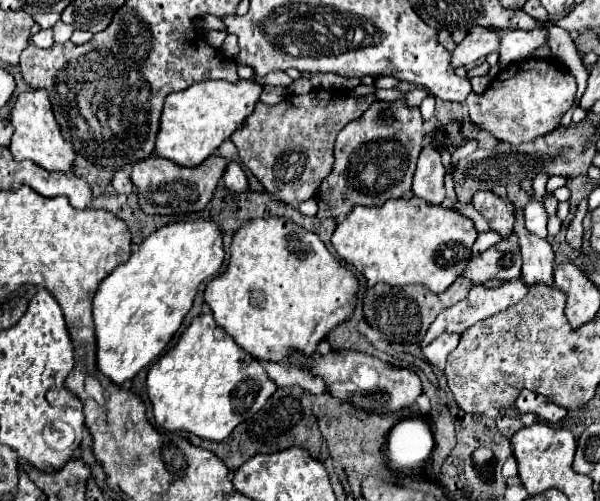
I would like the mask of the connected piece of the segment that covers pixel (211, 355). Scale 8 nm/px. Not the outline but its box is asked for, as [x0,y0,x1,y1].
[146,313,276,441]

